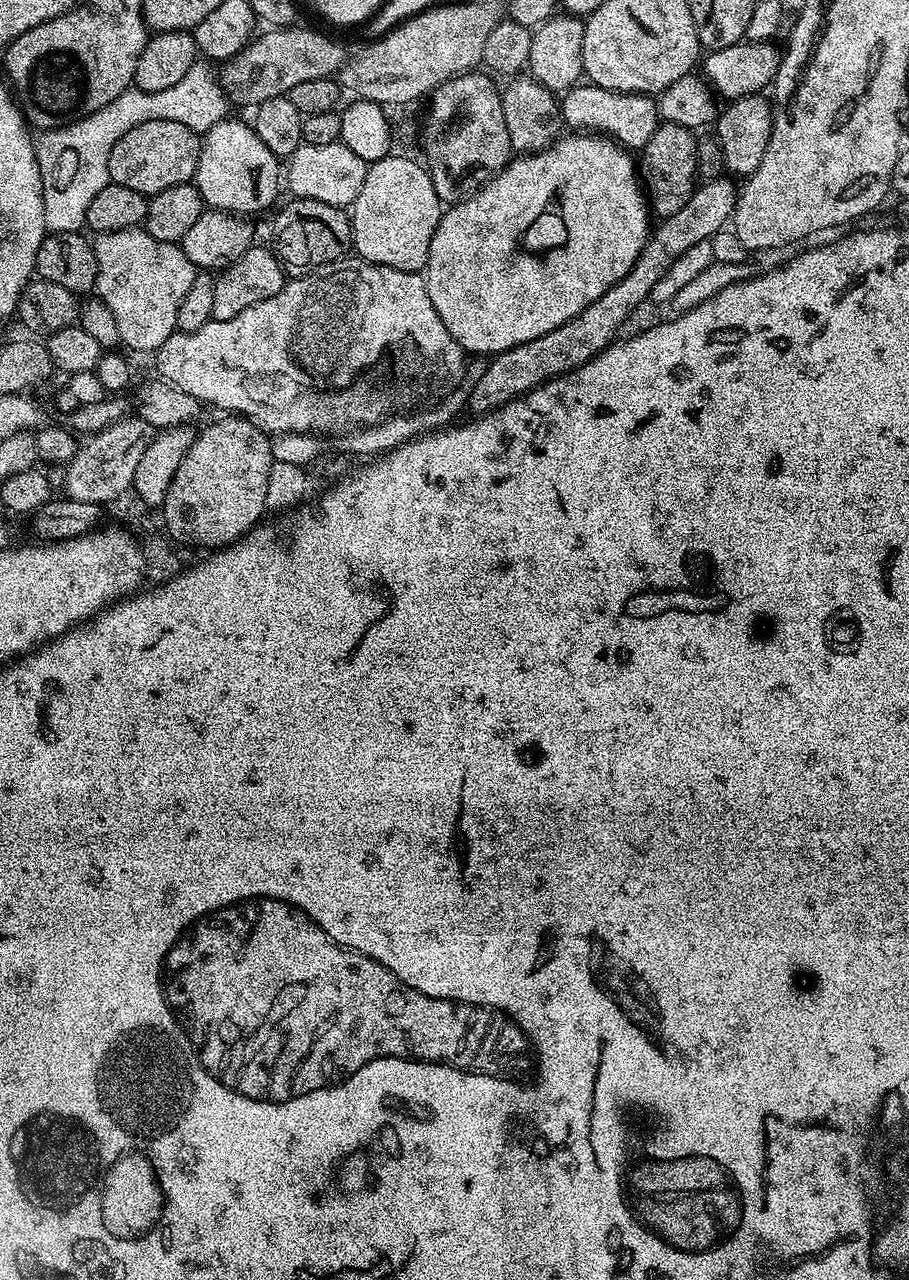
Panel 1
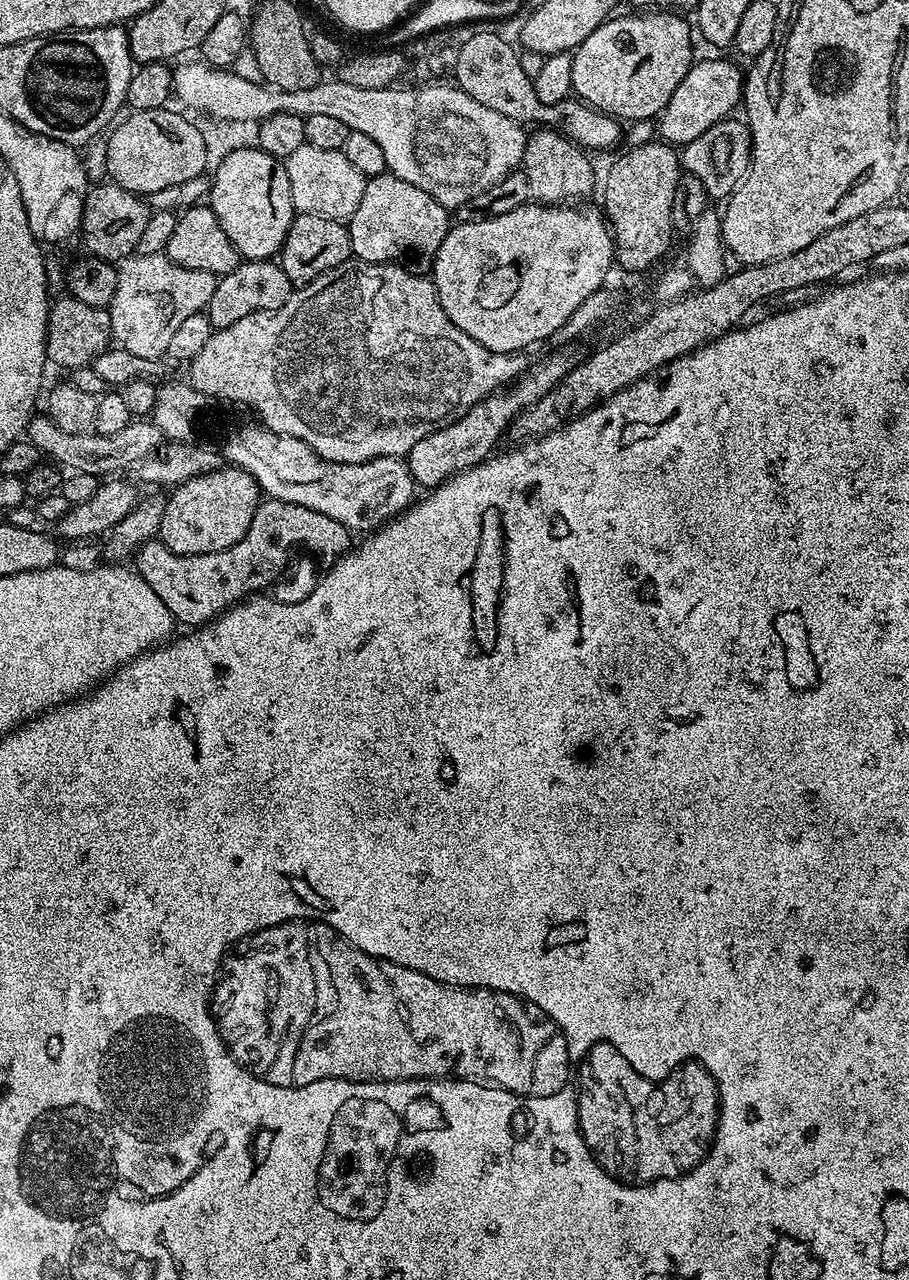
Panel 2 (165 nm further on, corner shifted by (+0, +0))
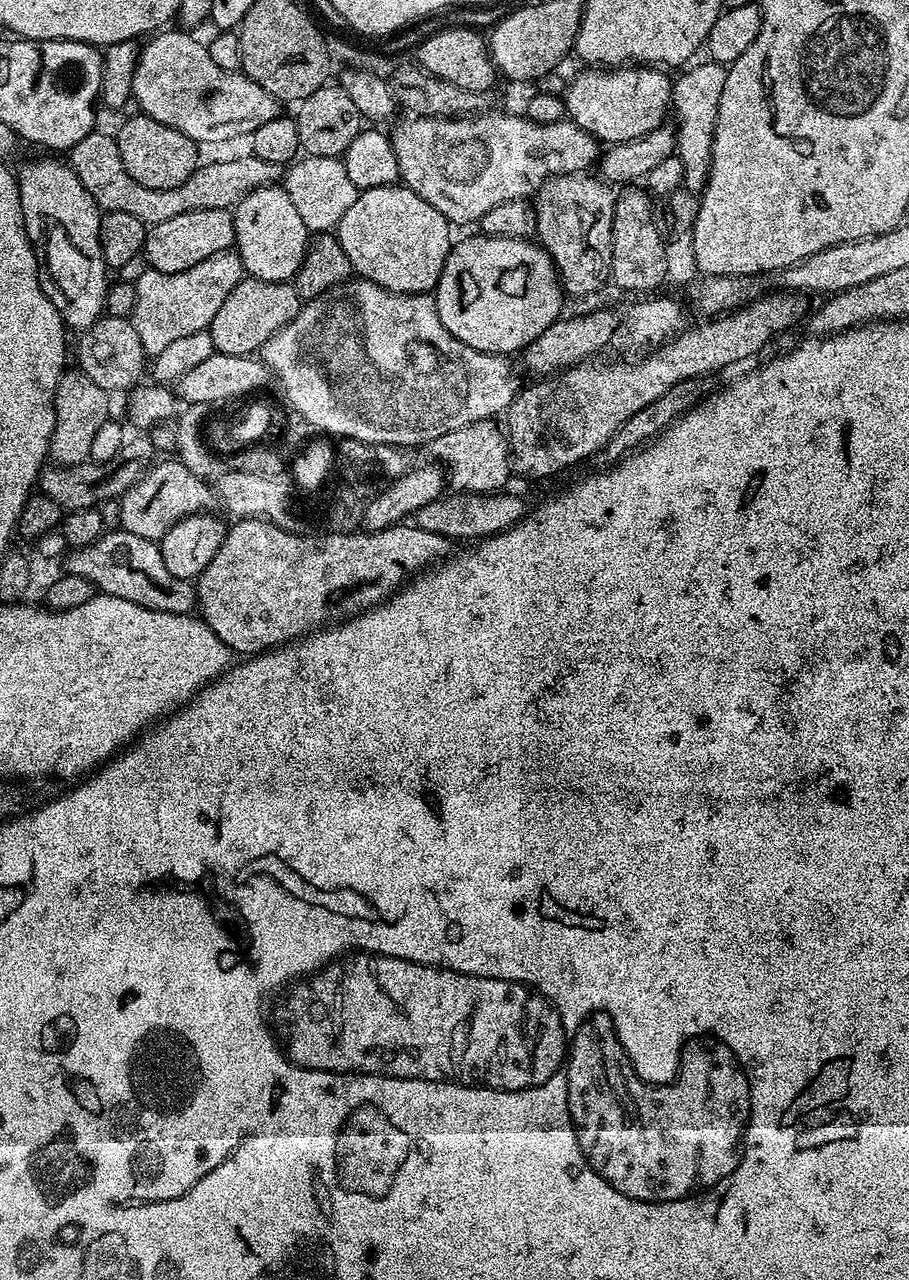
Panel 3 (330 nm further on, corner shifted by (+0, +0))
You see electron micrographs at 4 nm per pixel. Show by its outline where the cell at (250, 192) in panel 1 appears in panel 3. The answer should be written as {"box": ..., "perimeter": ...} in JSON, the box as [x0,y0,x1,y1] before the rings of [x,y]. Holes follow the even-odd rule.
{"box":[232,184,310,281],"perimeter":[[[276,184],[256,188],[236,203],[232,217],[236,235],[234,251],[243,262],[245,273],[253,280],[291,281],[302,266],[310,233],[294,202],[290,202],[290,194],[286,194],[286,190]]]}

